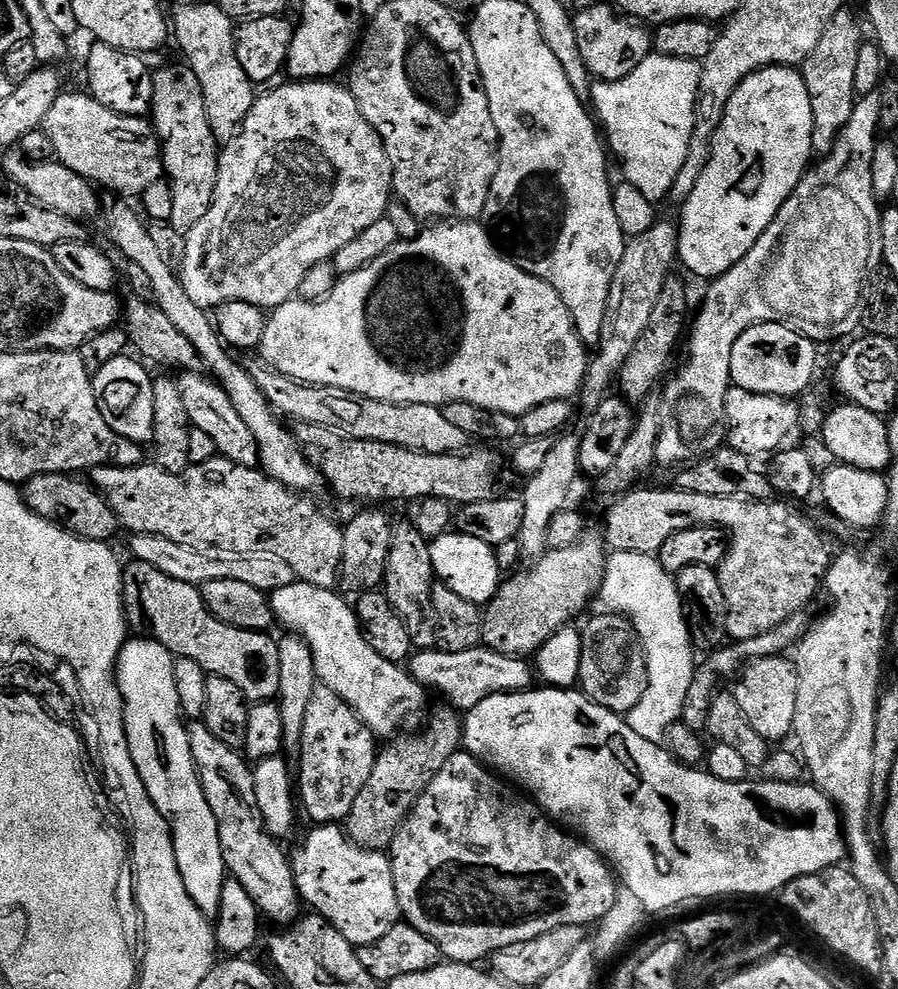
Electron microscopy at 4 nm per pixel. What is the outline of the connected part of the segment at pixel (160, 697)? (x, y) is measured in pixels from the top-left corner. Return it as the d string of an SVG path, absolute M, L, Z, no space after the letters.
M132 638L120 651L116 681L124 699L130 758L134 758L134 766L138 766L138 774L142 774L150 802L158 806L158 814L162 814L170 826L178 870L182 874L182 882L186 882L186 894L194 898L194 906L198 906L198 910L212 918L220 910L226 869L222 842L218 842L218 822L214 818L214 810L210 810L206 802L206 794L202 794L194 754L190 754L190 738L182 719L178 690L174 686L175 665L176 660L166 646L151 638Z

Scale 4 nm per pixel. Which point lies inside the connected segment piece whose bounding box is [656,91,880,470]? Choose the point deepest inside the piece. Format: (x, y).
(811, 264)

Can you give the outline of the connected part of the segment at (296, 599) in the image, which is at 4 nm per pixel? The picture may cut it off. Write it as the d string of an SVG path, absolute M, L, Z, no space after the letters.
M297 582L274 590L270 599L277 621L310 646L317 681L345 700L377 738L395 737L403 729L400 727L407 722L408 715L416 716L423 710L425 688L412 677L411 671L382 658L382 654L366 642L353 605L339 591Z

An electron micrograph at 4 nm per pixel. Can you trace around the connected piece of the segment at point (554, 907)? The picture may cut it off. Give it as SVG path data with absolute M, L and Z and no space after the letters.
M467 750L454 753L450 762L446 762L446 766L442 766L442 770L438 770L434 782L430 782L430 786L426 786L426 790L412 808L412 813L404 819L404 824L398 830L390 849L394 886L398 894L401 917L410 926L414 926L414 930L422 930L422 934L426 934L426 938L430 938L430 942L434 942L440 947L441 957L454 964L479 965L481 962L487 961L498 950L506 950L506 946L518 946L522 942L530 942L530 938L550 934L562 926L584 928L589 926L588 924L599 925L600 920L606 918L610 906L614 906L618 880L608 861L591 844L577 838L571 831L565 830L561 825L549 819L544 809L535 800L503 782L508 783L488 765L480 763L475 756L470 755Z

